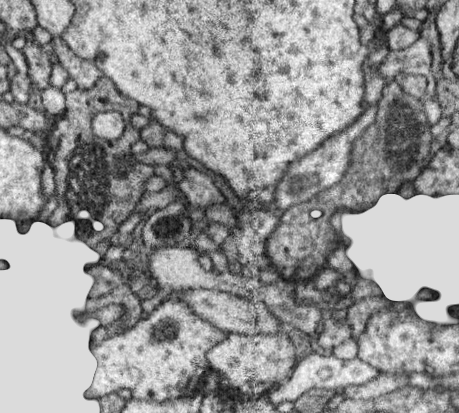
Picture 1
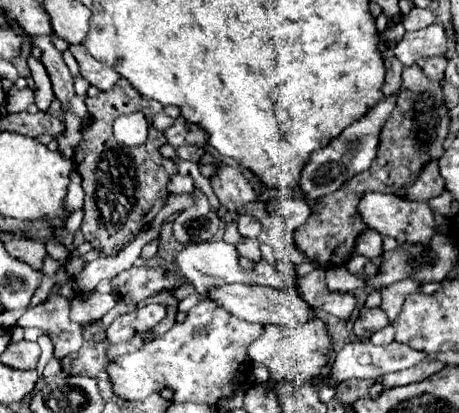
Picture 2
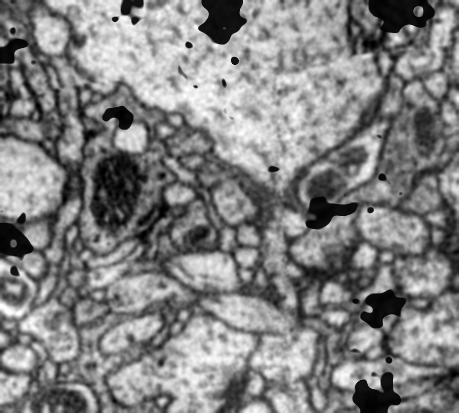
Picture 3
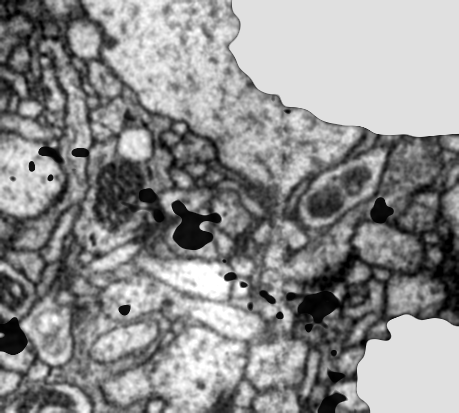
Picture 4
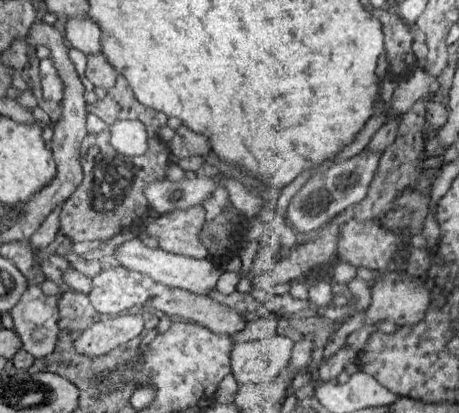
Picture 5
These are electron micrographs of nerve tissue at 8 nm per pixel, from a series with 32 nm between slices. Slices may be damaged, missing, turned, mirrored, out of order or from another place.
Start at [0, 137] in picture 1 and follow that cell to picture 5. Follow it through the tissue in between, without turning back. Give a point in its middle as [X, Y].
[11, 160]

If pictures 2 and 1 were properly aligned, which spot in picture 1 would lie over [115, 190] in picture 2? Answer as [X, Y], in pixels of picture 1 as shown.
[87, 186]

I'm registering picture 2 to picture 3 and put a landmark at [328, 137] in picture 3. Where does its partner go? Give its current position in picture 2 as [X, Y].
[327, 124]

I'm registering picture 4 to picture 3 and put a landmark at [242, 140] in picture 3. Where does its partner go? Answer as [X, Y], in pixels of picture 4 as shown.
[246, 152]

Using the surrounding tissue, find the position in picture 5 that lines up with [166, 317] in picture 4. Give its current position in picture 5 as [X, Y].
[153, 311]

